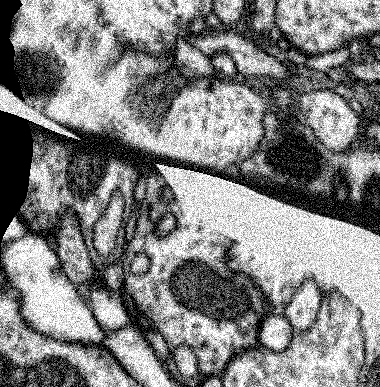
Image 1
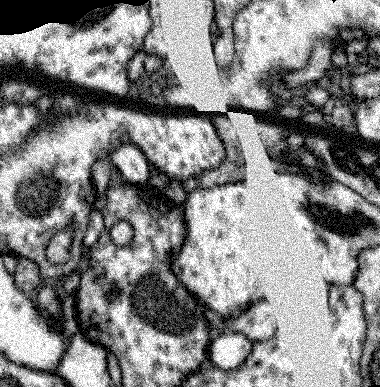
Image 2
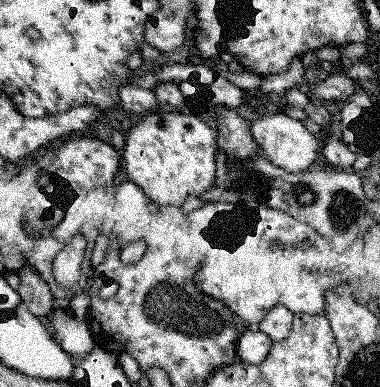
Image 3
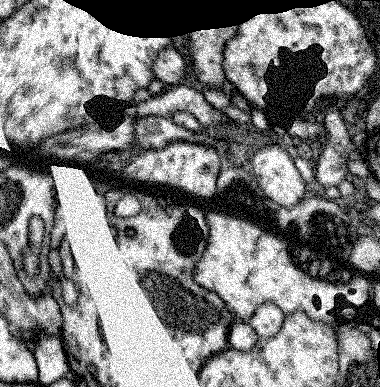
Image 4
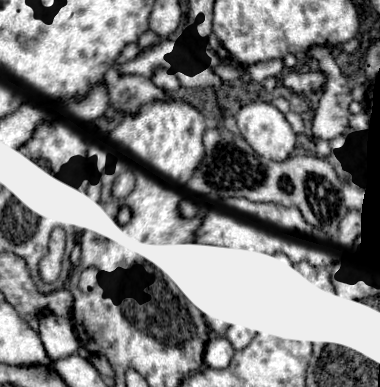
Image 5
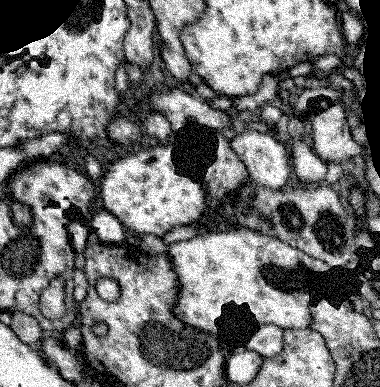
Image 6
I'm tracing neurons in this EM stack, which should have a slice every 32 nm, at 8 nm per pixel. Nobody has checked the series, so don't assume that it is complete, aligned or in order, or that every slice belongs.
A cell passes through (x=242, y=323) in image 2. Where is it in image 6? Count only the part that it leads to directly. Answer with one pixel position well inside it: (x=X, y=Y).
(x=268, y=341)

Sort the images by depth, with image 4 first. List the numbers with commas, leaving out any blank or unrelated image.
4, 5, 1, 3, 6, 2

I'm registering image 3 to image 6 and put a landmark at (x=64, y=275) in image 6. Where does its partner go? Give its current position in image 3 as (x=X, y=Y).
(x=85, y=238)

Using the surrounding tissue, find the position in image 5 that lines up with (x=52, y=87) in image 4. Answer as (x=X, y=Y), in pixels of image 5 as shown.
(x=25, y=62)

